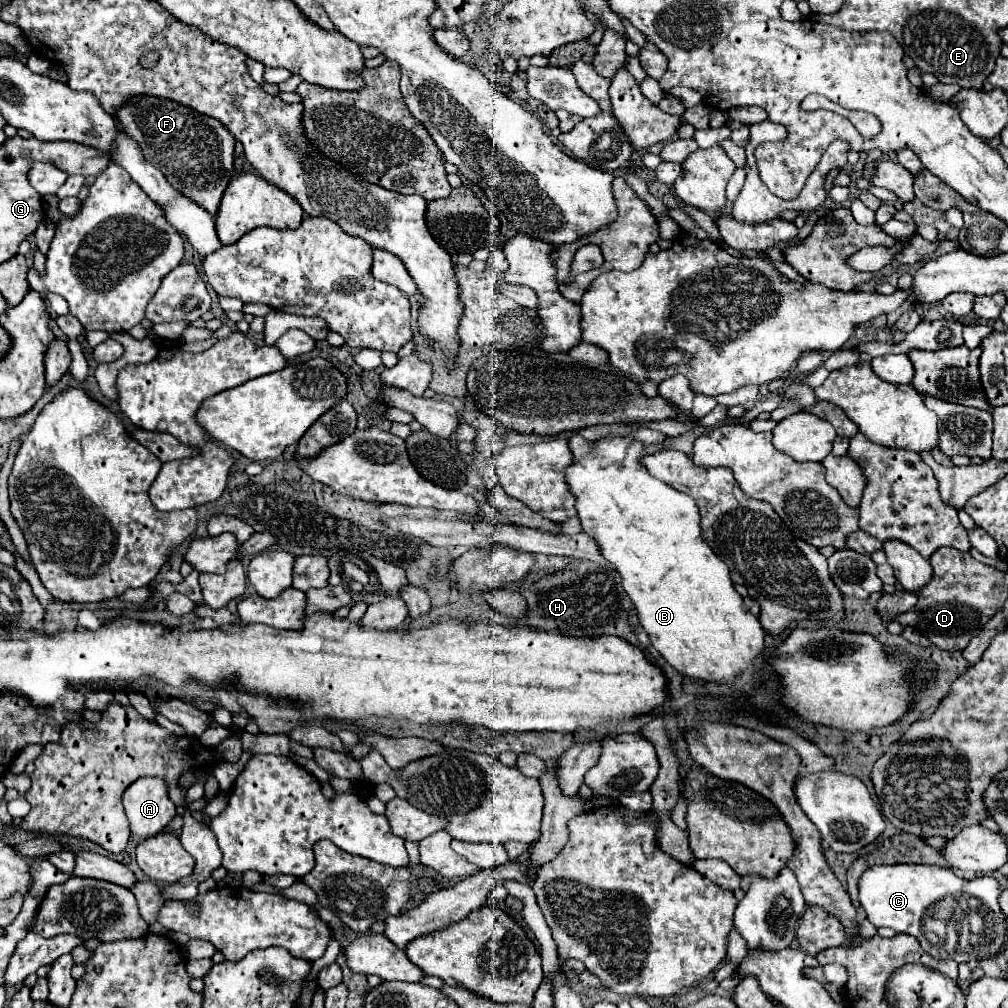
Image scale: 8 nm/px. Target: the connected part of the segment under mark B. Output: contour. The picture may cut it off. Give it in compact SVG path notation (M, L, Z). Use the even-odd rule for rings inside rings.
M640 429L628 437L604 437L586 459L574 461L568 467L568 485L576 495L576 511L582 521L582 529L596 537L602 555L614 563L626 593L634 601L652 647L668 665L692 681L726 685L734 691L752 691L760 687L762 673L756 671L756 659L764 651L766 629L734 591L730 571L724 561L720 561L702 539L700 513L692 497L672 489L660 479L654 479L640 465L644 445L658 443L662 439L664 433L654 429Z

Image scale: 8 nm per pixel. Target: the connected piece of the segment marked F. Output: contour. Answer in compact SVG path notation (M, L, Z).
M132 97L118 113L120 125L134 137L144 157L168 177L168 183L184 197L196 201L210 215L216 215L220 199L234 173L234 137L220 121L196 113L160 97Z

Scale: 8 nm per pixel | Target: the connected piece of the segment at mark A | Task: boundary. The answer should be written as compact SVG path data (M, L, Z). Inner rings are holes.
M142 777L124 791L124 809L130 831L138 839L158 835L176 815L176 805L168 797L164 781L158 777Z

